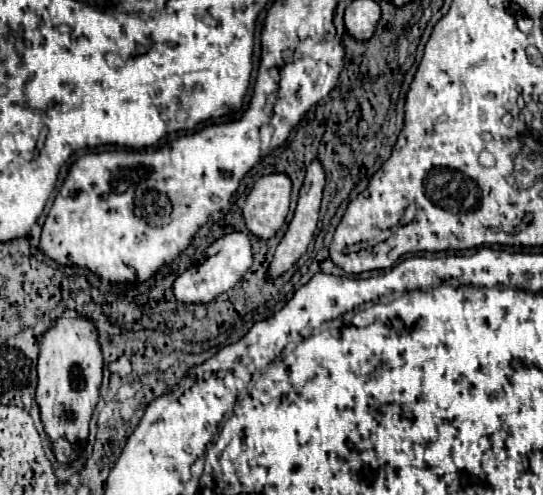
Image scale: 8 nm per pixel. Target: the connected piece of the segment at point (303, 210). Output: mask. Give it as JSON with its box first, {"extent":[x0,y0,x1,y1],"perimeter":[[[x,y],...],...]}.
{"extent":[269,159,325,277],"perimeter":[[[319,159],[311,161],[311,165],[307,167],[307,175],[305,175],[305,181],[303,181],[303,187],[301,187],[301,195],[299,195],[299,203],[297,203],[297,209],[295,209],[295,215],[289,223],[289,229],[283,237],[283,241],[279,243],[277,251],[275,251],[275,257],[269,265],[269,277],[277,277],[281,273],[285,273],[287,269],[293,267],[293,263],[305,253],[307,245],[311,243],[313,239],[313,233],[317,229],[317,221],[319,221],[319,207],[321,207],[321,193],[323,193],[323,187],[325,187],[325,173],[323,173],[323,165]]]}

